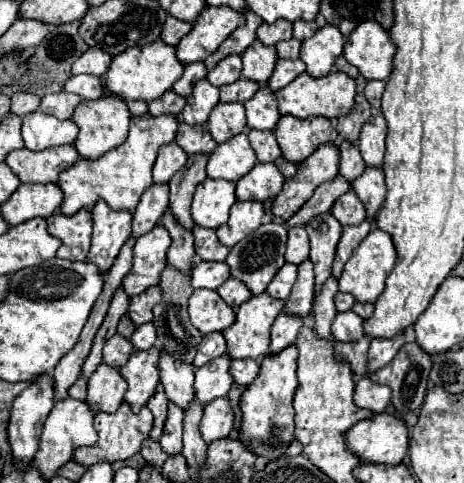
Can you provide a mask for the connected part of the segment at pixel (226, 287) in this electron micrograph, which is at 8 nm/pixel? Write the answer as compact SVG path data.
M229 278L227 282L223 282L219 288L217 288L219 296L231 306L231 308L239 308L245 300L251 298L251 292L249 288L245 288L245 284L241 284L241 280L233 280Z

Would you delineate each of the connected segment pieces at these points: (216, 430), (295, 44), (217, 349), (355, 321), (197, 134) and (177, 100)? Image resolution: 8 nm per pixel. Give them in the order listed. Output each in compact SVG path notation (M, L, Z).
M219 398L213 400L205 406L205 414L201 420L201 436L207 444L211 444L213 440L221 440L225 436L229 436L233 428L233 410L229 406L227 398Z
M291 38L291 40L283 40L283 42L279 42L275 48L277 48L279 58L299 58L301 42L299 42L297 38Z
M213 332L213 334L205 334L199 348L197 348L197 356L193 358L193 366L201 368L203 364L219 358L225 354L225 338L221 332Z
M341 312L335 316L331 324L331 334L339 342L353 342L365 336L361 324L363 324L363 318L359 318L355 312Z
M179 118L179 130L177 130L177 144L187 152L187 154L211 154L217 146L217 142L211 140L211 134L205 126L191 126L185 124L181 118Z
M173 90L165 92L161 98L149 102L149 114L151 116L159 116L159 114L173 114L177 116L185 106L185 98L177 96Z

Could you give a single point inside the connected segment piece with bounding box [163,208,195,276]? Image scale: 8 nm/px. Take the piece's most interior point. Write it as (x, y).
(180, 254)

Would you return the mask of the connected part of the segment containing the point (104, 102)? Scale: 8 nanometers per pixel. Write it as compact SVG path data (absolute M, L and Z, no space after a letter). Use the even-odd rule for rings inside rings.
M103 96L103 98L97 98L97 100L83 100L73 114L73 122L79 126L79 134L77 134L77 140L75 140L75 148L77 148L79 156L87 158L87 160L97 160L105 152L123 144L127 140L129 120L131 120L129 108L117 96Z

